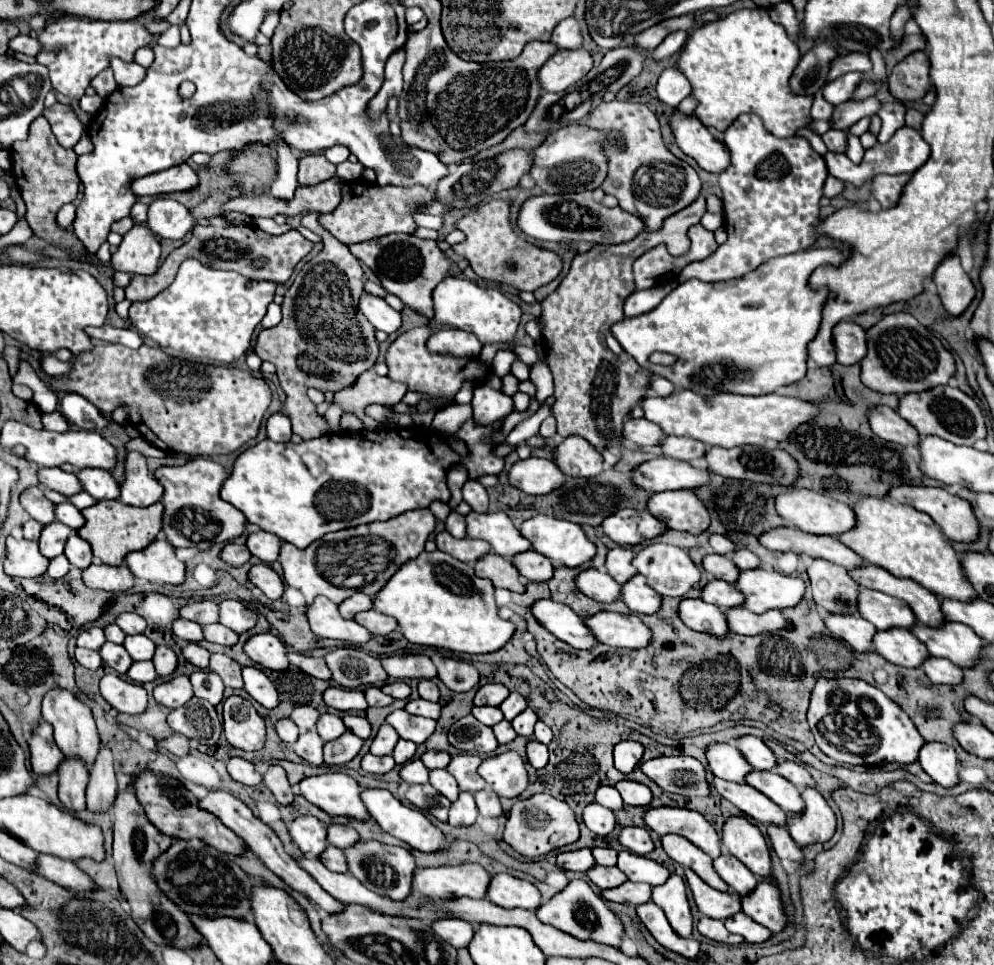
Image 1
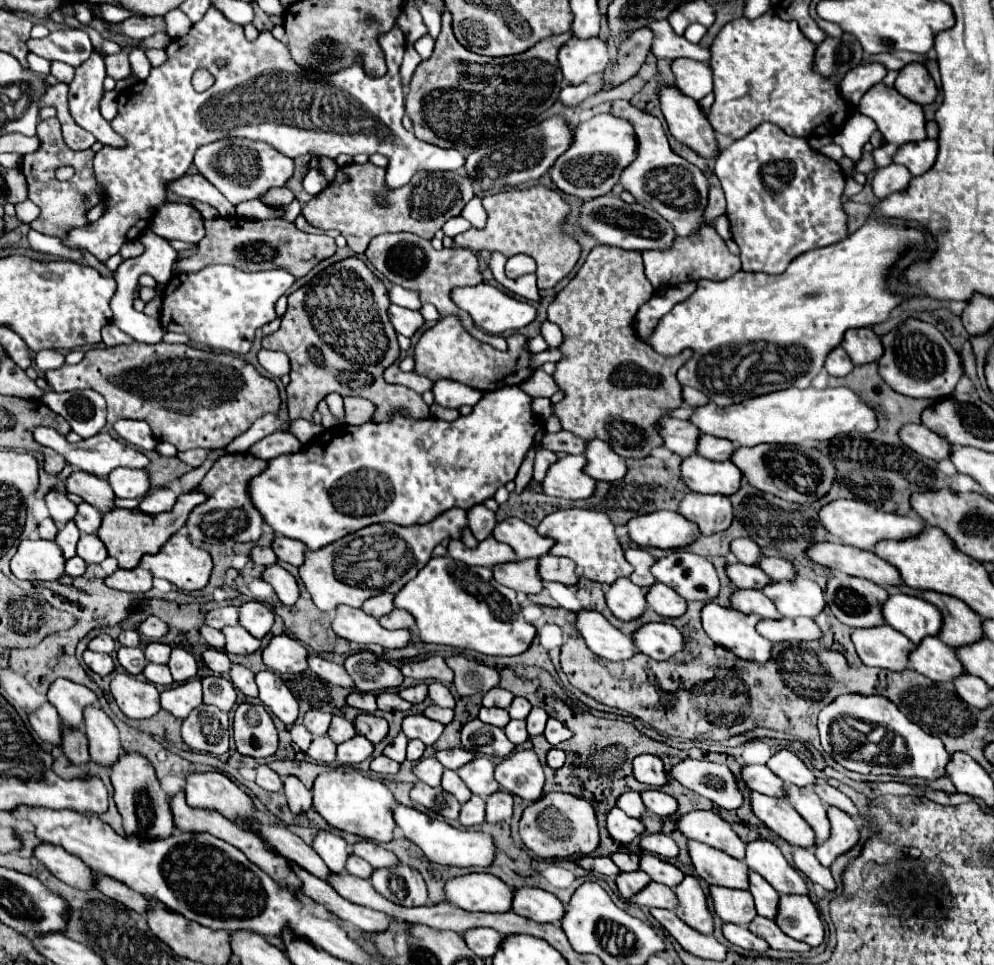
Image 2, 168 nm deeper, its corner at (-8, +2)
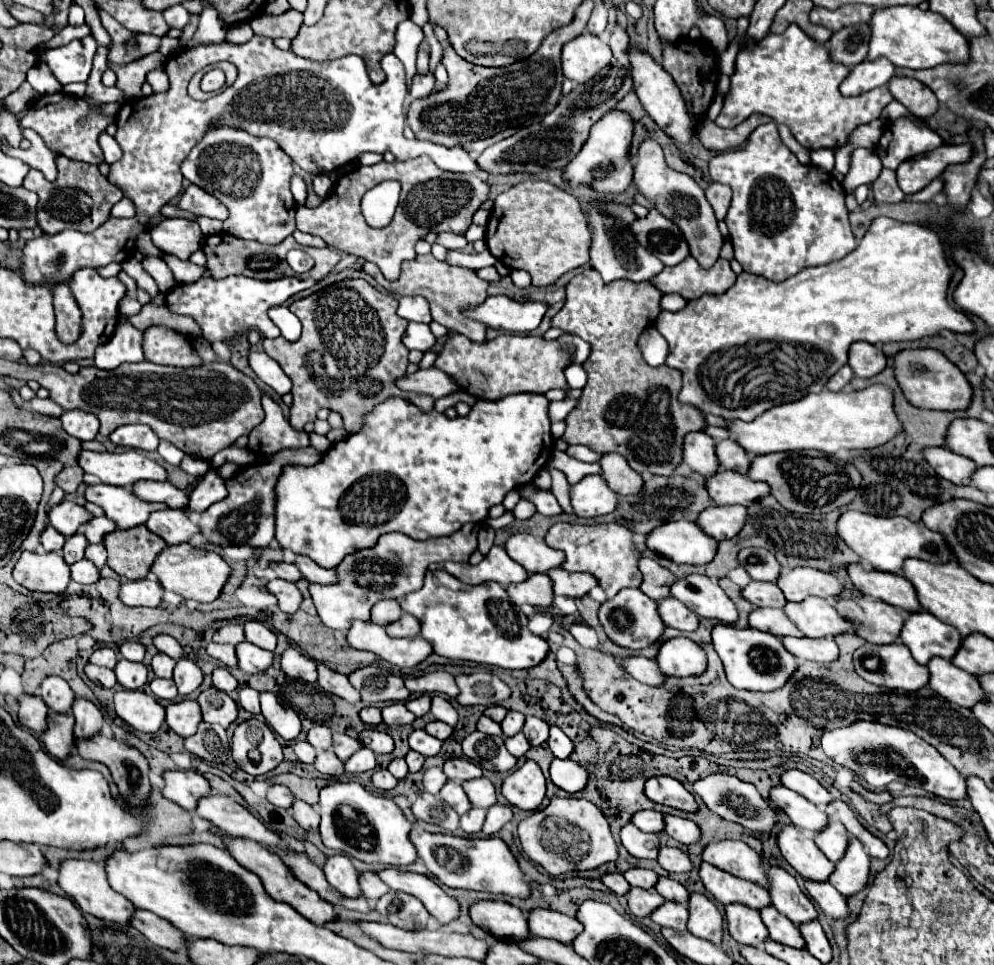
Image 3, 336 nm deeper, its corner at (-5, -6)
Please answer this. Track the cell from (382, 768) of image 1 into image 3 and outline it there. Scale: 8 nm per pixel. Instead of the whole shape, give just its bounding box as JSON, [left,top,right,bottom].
[372,770,398,790]

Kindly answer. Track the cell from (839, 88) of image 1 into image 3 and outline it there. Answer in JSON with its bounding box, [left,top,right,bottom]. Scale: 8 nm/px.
[840,56,894,96]

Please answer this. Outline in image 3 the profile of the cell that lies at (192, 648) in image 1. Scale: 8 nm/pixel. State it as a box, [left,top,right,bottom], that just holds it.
[212,668,238,692]

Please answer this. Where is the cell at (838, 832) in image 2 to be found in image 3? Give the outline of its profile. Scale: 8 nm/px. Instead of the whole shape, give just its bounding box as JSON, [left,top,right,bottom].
[830,840,870,898]

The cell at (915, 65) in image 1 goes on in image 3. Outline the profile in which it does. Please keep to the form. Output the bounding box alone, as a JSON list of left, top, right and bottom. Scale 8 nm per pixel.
[888,76,938,120]

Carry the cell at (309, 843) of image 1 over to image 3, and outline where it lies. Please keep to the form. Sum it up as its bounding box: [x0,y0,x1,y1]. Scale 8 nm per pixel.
[324,856,362,898]

